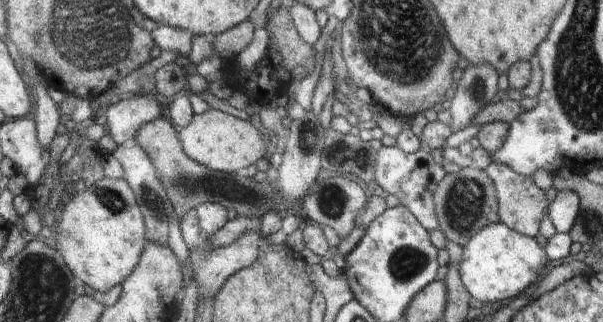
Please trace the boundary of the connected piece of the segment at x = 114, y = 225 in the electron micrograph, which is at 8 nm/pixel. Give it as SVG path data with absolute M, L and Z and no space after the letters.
M103 176L87 186L83 193L71 196L62 209L60 221L55 223L53 229L56 238L52 245L63 256L64 262L77 281L104 293L130 277L141 261L143 250L147 246L144 217L137 205L133 190L125 178Z

